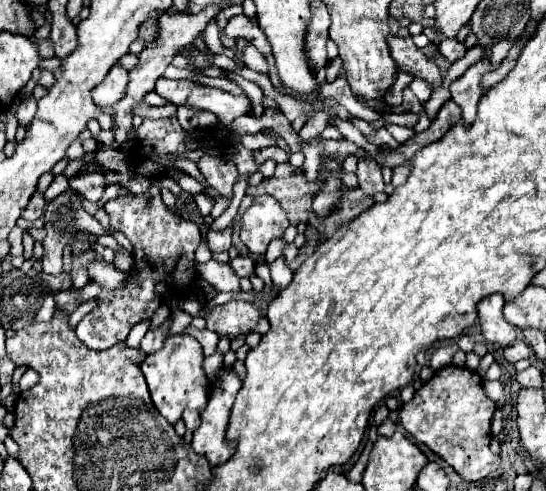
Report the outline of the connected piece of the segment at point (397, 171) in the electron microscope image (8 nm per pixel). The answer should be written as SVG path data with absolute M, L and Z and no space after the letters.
M405 163L405 164L402 164L401 166L395 167L393 169L392 181L391 181L393 186L396 188L398 186L403 185L409 176L409 172L410 172L409 163Z

